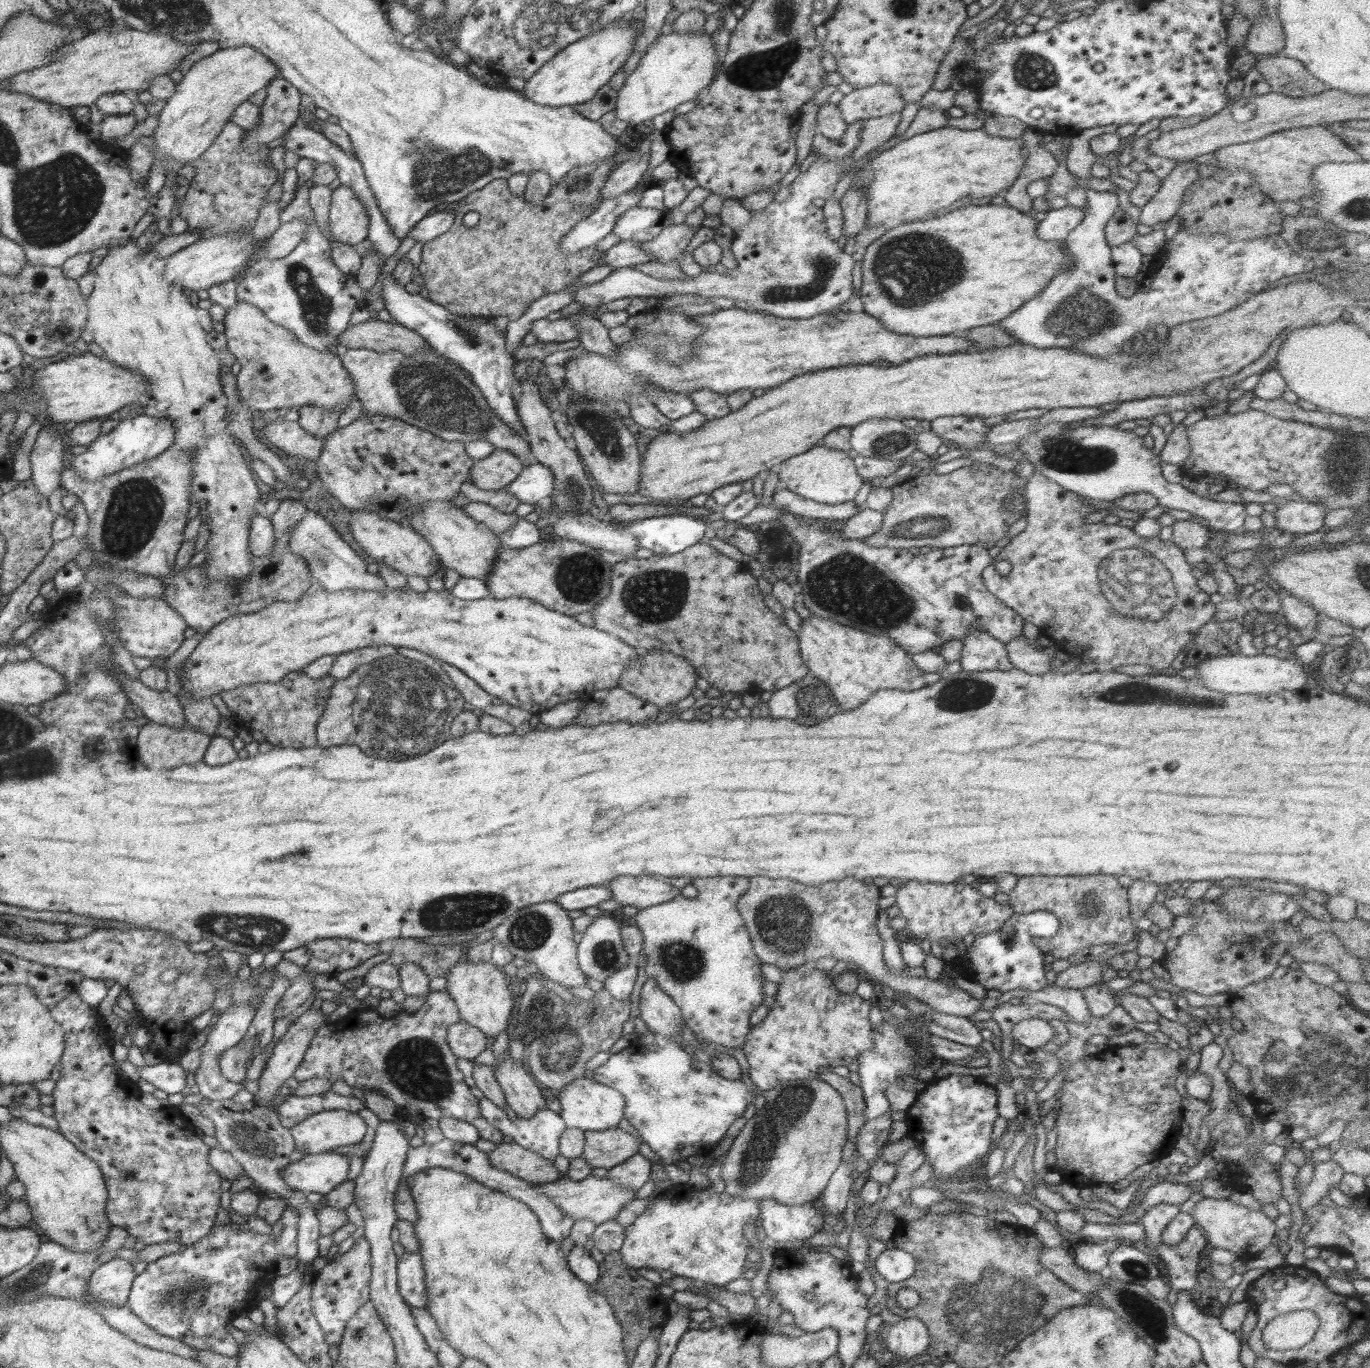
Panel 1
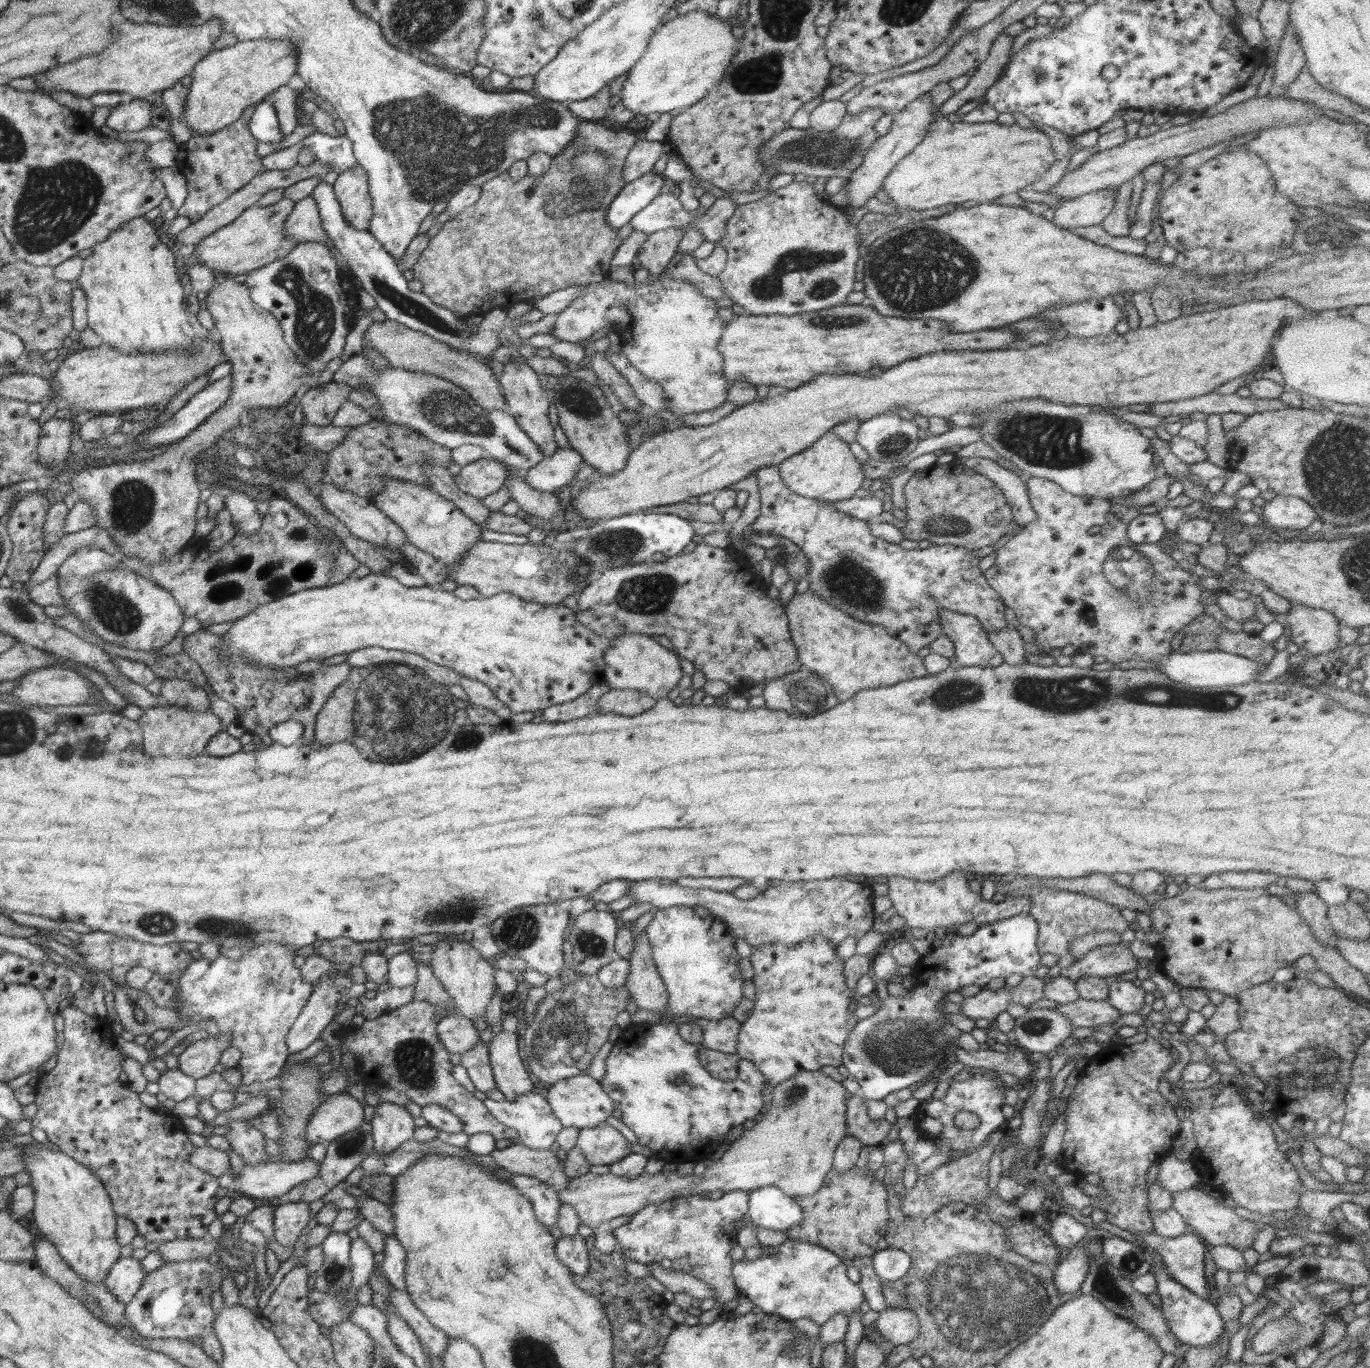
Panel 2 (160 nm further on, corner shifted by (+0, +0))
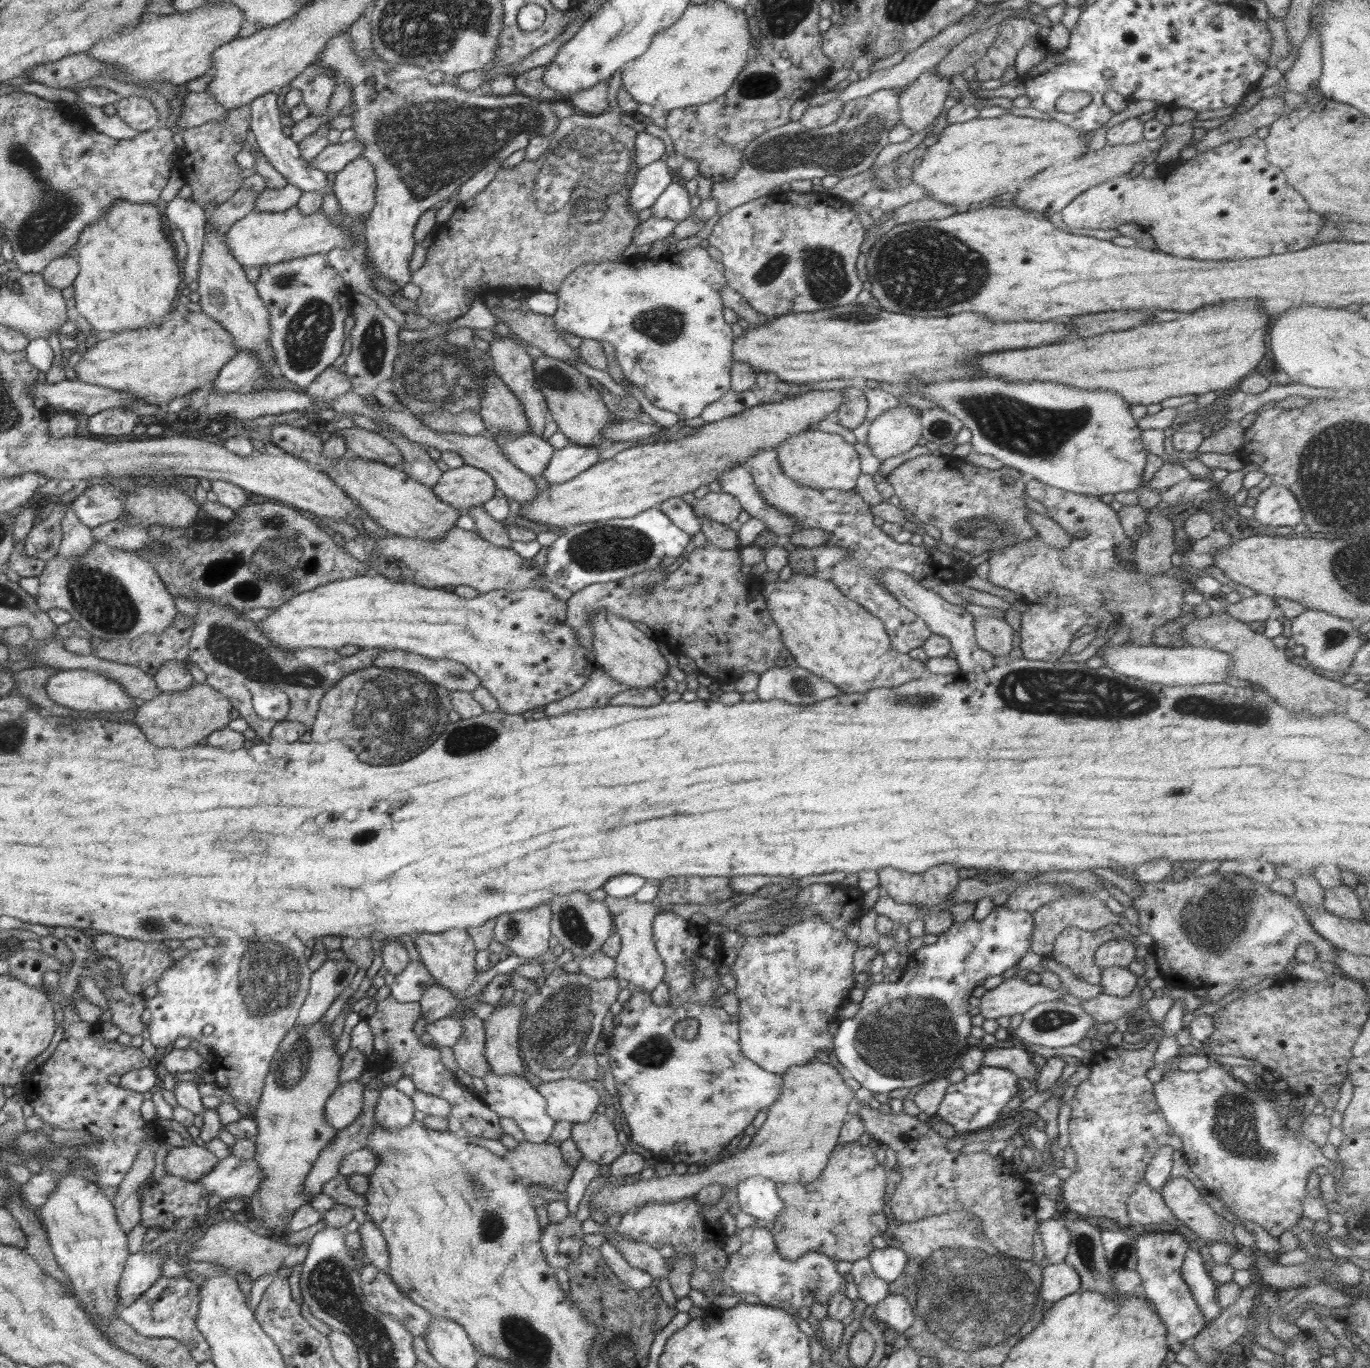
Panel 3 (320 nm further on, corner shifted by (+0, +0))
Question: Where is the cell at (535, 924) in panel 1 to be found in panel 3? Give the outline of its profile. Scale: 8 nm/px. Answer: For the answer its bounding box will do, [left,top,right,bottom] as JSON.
[493,903,552,958]

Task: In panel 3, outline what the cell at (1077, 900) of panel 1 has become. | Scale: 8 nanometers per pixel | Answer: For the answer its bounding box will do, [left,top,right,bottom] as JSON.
[1031,893,1141,956]

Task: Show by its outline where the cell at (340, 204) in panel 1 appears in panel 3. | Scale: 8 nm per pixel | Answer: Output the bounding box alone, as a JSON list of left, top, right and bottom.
[332,156,376,220]

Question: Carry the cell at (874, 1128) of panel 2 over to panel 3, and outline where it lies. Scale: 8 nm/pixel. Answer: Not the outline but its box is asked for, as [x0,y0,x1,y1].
[851,1105,1039,1260]

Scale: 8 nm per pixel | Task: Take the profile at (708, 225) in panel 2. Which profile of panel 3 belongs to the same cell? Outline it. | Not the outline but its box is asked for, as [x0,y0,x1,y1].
[712,89,899,217]

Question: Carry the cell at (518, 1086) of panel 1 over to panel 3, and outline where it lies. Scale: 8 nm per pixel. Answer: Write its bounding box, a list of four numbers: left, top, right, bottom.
[483,1003,523,1075]

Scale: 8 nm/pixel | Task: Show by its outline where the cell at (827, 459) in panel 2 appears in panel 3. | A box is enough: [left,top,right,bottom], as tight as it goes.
[776,428,860,490]

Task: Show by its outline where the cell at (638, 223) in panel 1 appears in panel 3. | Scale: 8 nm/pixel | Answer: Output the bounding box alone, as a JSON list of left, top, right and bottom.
[650,183,694,222]

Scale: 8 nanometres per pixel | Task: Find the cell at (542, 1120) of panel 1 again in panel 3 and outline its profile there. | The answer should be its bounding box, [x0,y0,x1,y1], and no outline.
[482,1069,557,1143]

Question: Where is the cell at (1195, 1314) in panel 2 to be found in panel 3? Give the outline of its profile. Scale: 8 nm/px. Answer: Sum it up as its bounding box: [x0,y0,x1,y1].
[1136,1229,1206,1342]

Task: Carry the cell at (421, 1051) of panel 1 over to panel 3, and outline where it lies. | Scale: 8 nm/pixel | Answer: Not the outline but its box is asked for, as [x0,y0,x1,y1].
[366,996,505,1140]

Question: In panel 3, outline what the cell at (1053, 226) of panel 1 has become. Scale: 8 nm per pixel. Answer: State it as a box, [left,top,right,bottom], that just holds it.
[1062,135,1325,260]

